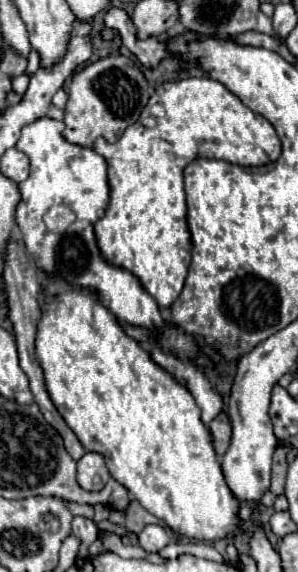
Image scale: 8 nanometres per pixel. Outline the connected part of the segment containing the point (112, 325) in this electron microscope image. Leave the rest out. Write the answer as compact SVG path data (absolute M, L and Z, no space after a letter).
M52 277L50 285L42 287L42 321L38 325L38 335L36 335L36 357L44 369L44 377L46 377L46 389L56 405L56 409L60 411L60 415L64 417L64 421L68 423L68 427L76 433L76 437L80 439L80 443L84 445L86 451L98 451L106 457L106 467L110 471L110 475L120 481L138 501L144 509L148 509L154 517L158 517L160 521L164 521L172 531L182 533L190 539L198 539L198 541L220 541L220 539L232 539L236 535L236 527L238 527L238 509L240 509L240 501L236 499L236 495L230 491L230 487L224 481L222 475L222 467L218 461L218 455L214 451L212 445L212 435L210 429L202 423L200 419L200 407L196 405L194 397L188 393L188 389L184 389L182 385L176 385L176 381L172 381L172 375L168 375L160 365L156 365L152 361L152 357L148 355L148 351L144 351L140 345L136 345L136 341L132 341L124 329L118 325L118 319L108 313L108 309L104 309L104 305L98 303L96 293L88 293L84 289L76 289L72 285L68 285L66 281L60 281L58 277Z

